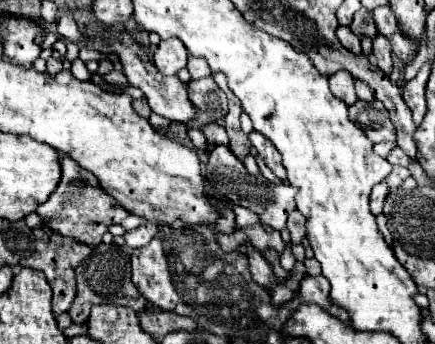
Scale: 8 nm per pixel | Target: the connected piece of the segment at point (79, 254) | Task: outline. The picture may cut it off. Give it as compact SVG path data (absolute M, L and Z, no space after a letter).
M44 226L40 228L34 228L34 234L36 234L36 252L30 256L30 258L24 258L20 264L22 266L30 266L34 270L42 270L52 286L52 310L54 314L62 314L70 308L72 300L74 300L74 294L76 294L76 280L74 280L74 268L90 254L90 248L84 246L84 244L78 244L70 238L64 238L56 232L50 232L46 230Z

